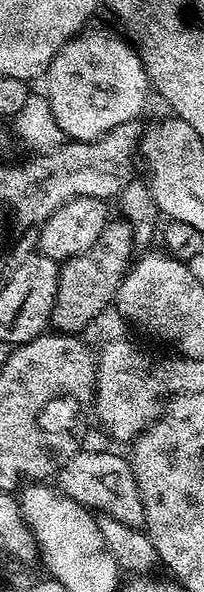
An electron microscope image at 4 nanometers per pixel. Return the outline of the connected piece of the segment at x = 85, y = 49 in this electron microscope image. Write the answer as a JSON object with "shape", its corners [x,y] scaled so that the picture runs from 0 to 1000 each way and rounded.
{"shape":[[[456,47],[382,56],[284,86],[211,132],[250,194],[270,194],[270,208],[289,208],[338,238],[475,238],[525,228],[525,221],[583,215],[583,208],[676,203],[711,184],[730,157],[740,164],[730,128],[647,74],[608,61],[569,63],[515,49]]]}

